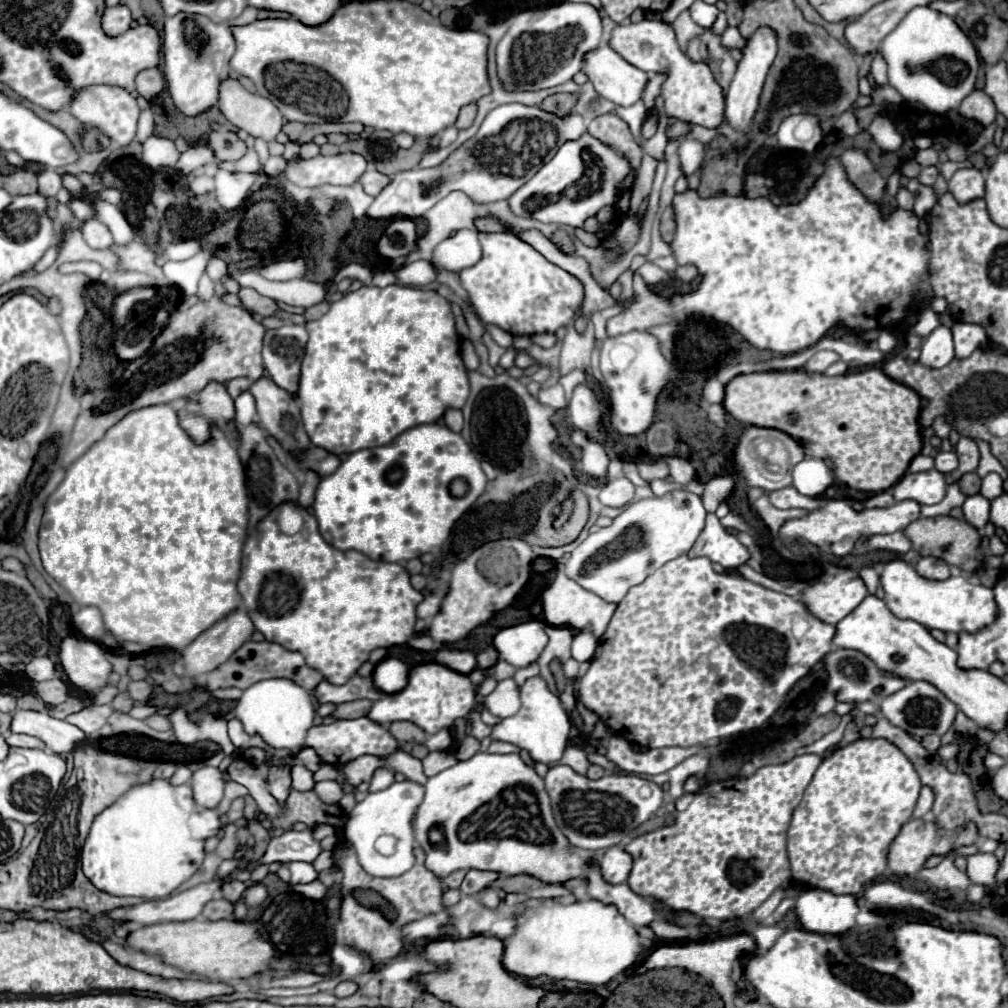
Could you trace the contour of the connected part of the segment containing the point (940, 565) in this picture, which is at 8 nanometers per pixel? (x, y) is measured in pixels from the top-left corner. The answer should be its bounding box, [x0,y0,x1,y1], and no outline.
[915,556,951,580]

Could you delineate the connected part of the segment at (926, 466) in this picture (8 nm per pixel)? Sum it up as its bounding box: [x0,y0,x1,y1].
[907,454,933,472]

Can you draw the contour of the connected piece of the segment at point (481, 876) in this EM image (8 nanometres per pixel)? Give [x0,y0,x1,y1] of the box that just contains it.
[459,870,497,894]

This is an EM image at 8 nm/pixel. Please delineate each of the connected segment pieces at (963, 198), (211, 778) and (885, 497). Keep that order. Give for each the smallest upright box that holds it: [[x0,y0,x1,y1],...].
[[949,168,985,202],[191,766,225,808],[865,490,895,508]]

